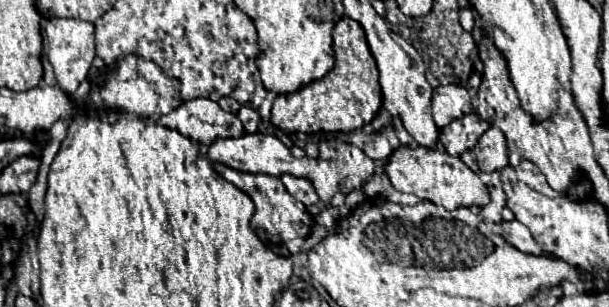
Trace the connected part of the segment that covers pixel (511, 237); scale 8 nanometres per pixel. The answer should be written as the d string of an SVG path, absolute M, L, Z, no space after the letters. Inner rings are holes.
M514 219L514 221L502 223L502 227L504 227L504 239L506 239L512 247L516 247L516 249L522 251L522 253L530 253L530 255L544 255L544 251L536 245L532 233L530 233L522 223L518 223L518 221Z

